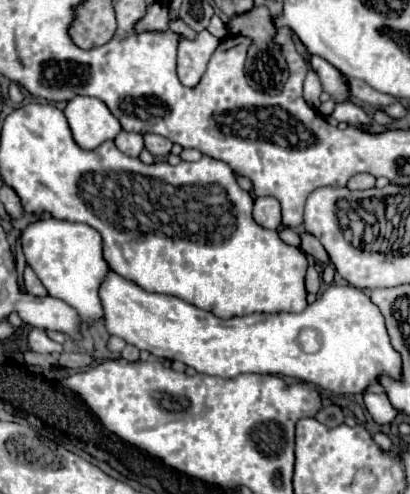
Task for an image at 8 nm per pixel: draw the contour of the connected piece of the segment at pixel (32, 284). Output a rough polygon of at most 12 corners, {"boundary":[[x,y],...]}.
{"boundary":[[29,267],[23,279],[29,295],[45,297],[47,289]]}

